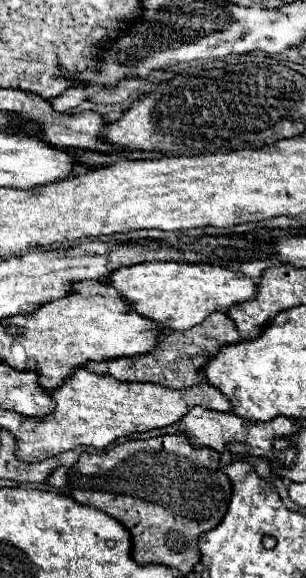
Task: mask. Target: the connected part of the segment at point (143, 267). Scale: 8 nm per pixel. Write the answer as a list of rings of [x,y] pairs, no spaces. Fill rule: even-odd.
[[[138,263],[120,267],[108,277],[108,283],[124,295],[124,299],[146,317],[160,321],[172,331],[186,331],[202,323],[214,311],[228,311],[236,303],[256,297],[256,281],[232,271],[224,265],[196,265],[196,263]]]

